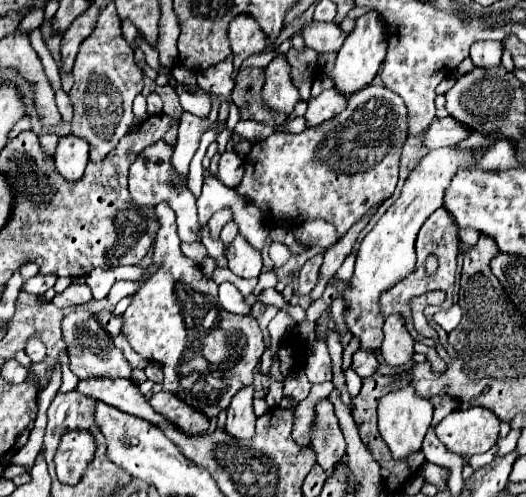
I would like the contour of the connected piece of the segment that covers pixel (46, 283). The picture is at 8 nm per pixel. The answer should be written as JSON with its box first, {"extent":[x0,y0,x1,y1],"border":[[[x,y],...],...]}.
{"extent":[24,276,57,296],"border":[[[34,276],[34,278],[30,278],[26,284],[24,284],[24,292],[28,292],[28,294],[34,294],[34,296],[40,296],[40,294],[44,294],[48,288],[52,288],[55,285],[57,280],[56,276]]]}

